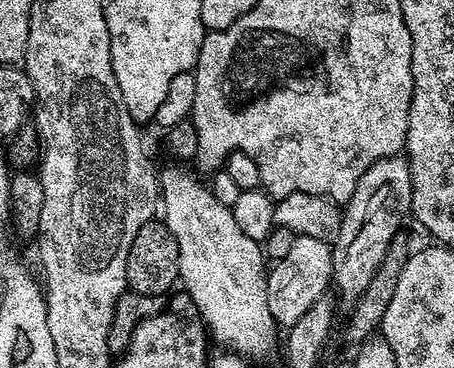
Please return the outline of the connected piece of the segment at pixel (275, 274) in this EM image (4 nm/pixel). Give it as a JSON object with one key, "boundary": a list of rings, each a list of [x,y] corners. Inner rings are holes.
{"boundary":[[[295,236],[292,249],[284,259],[275,262],[266,278],[268,309],[272,312],[275,324],[289,327],[296,323],[311,305],[320,297],[320,293],[330,283],[333,274],[333,250],[325,241],[308,236]]]}

